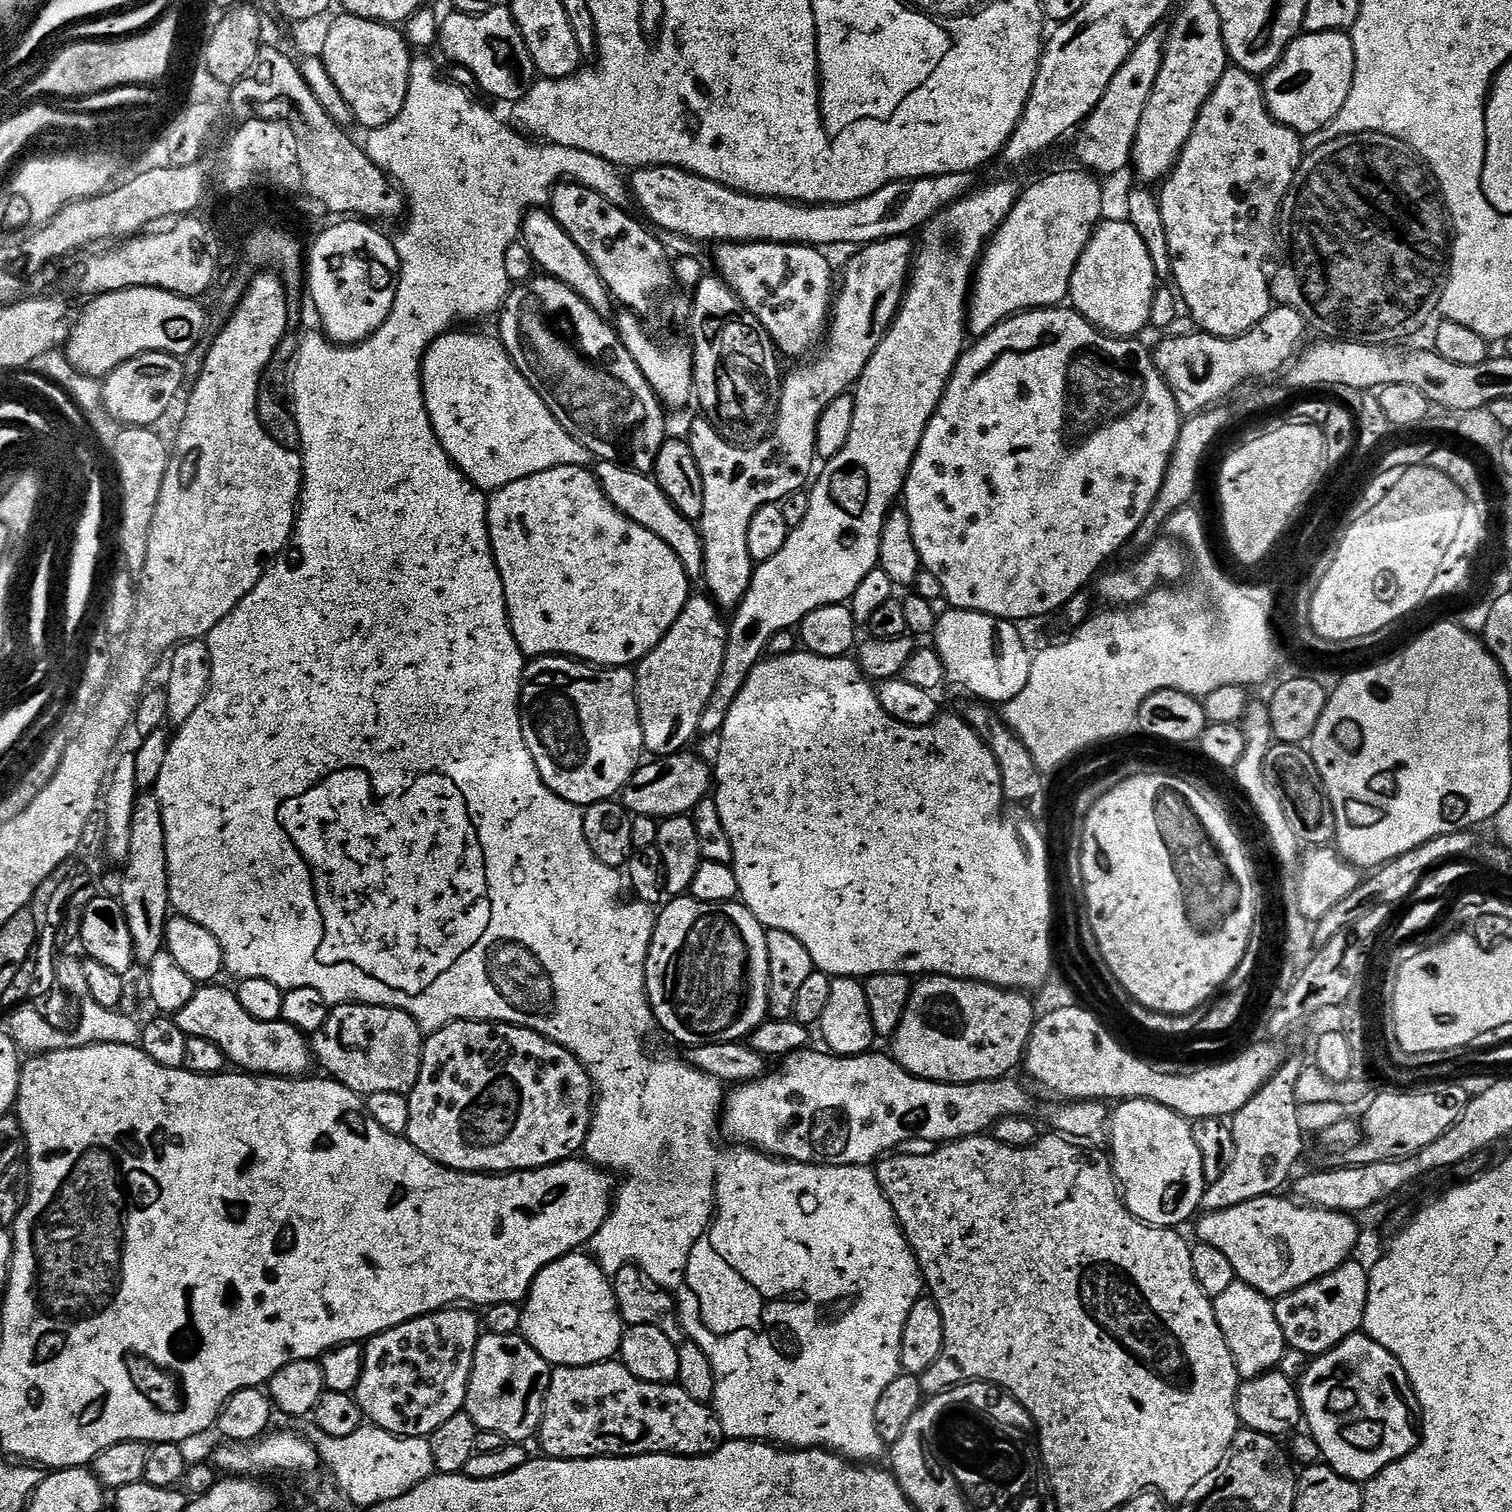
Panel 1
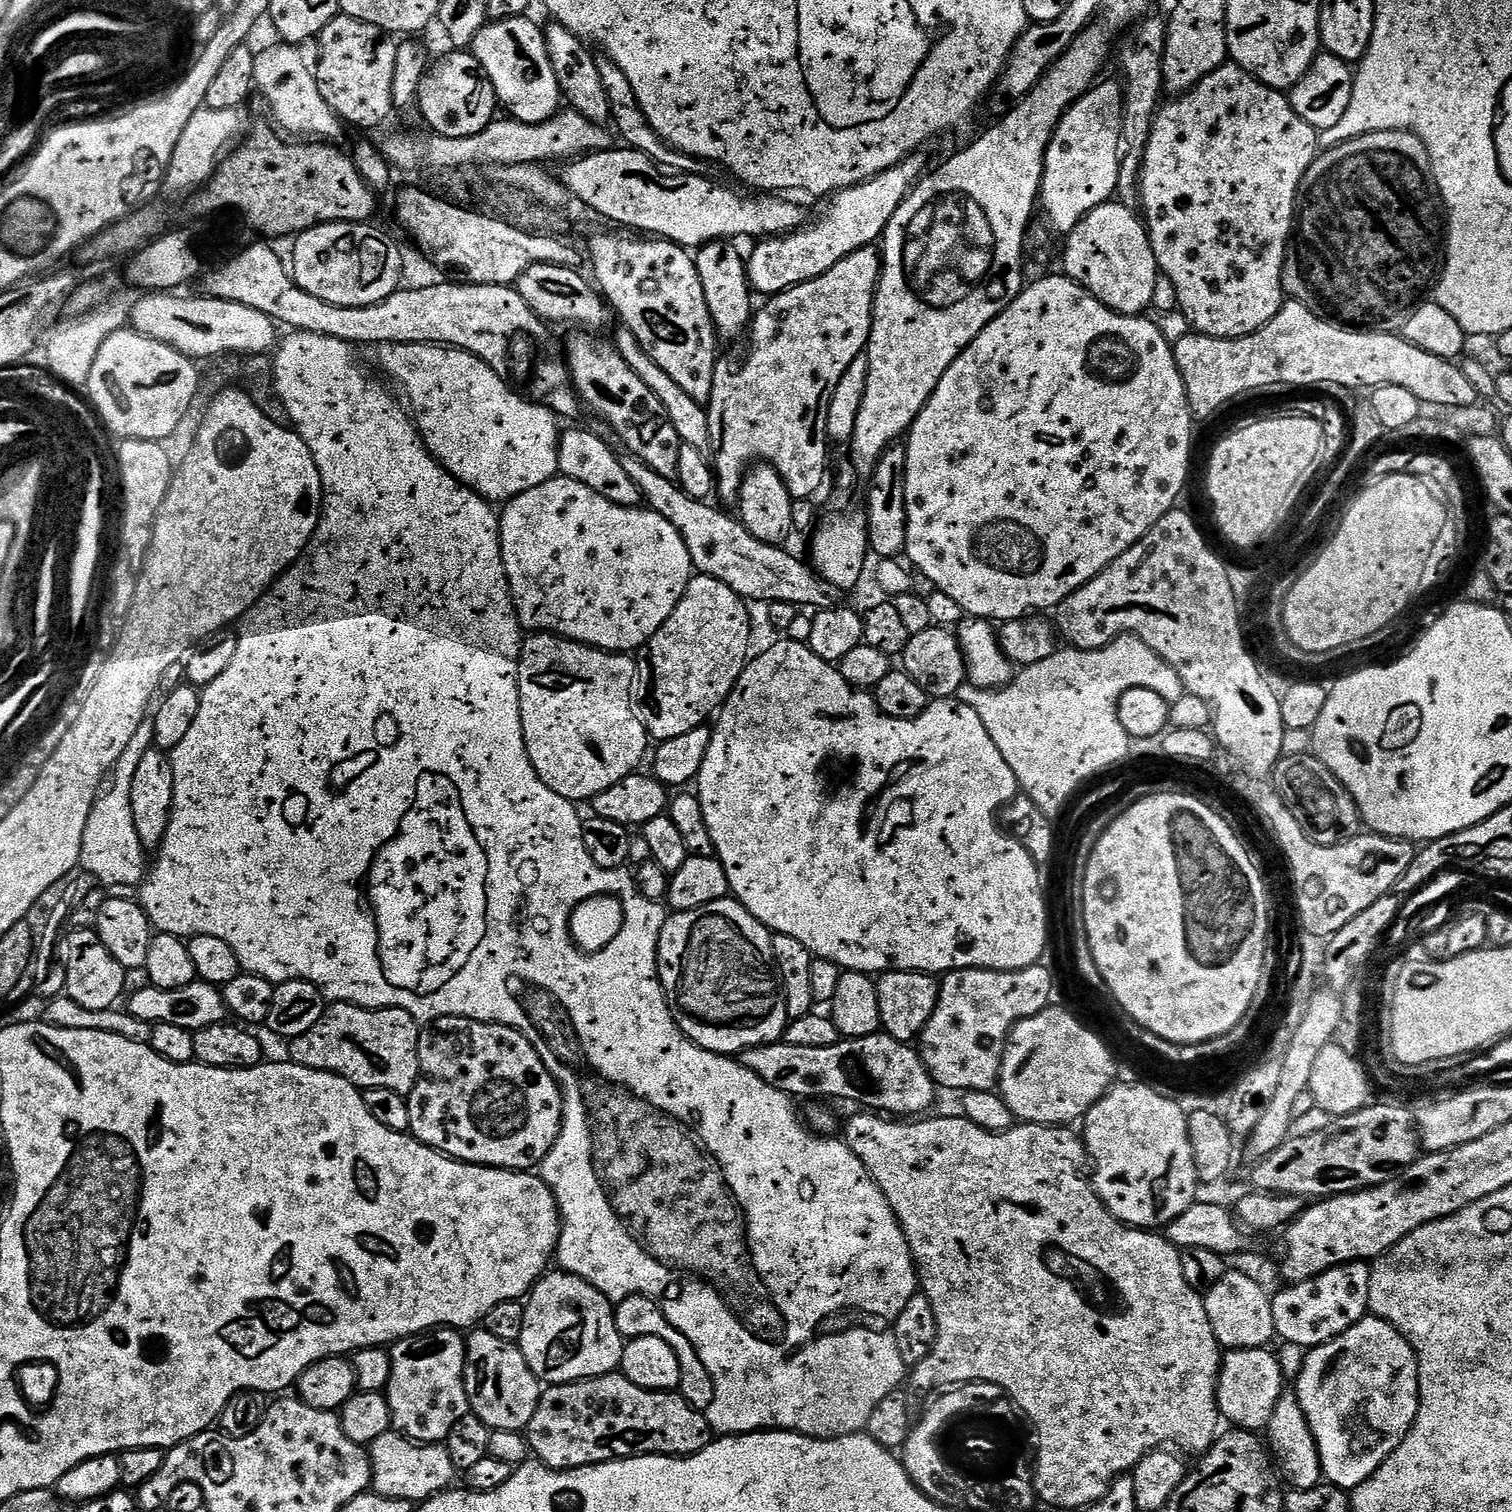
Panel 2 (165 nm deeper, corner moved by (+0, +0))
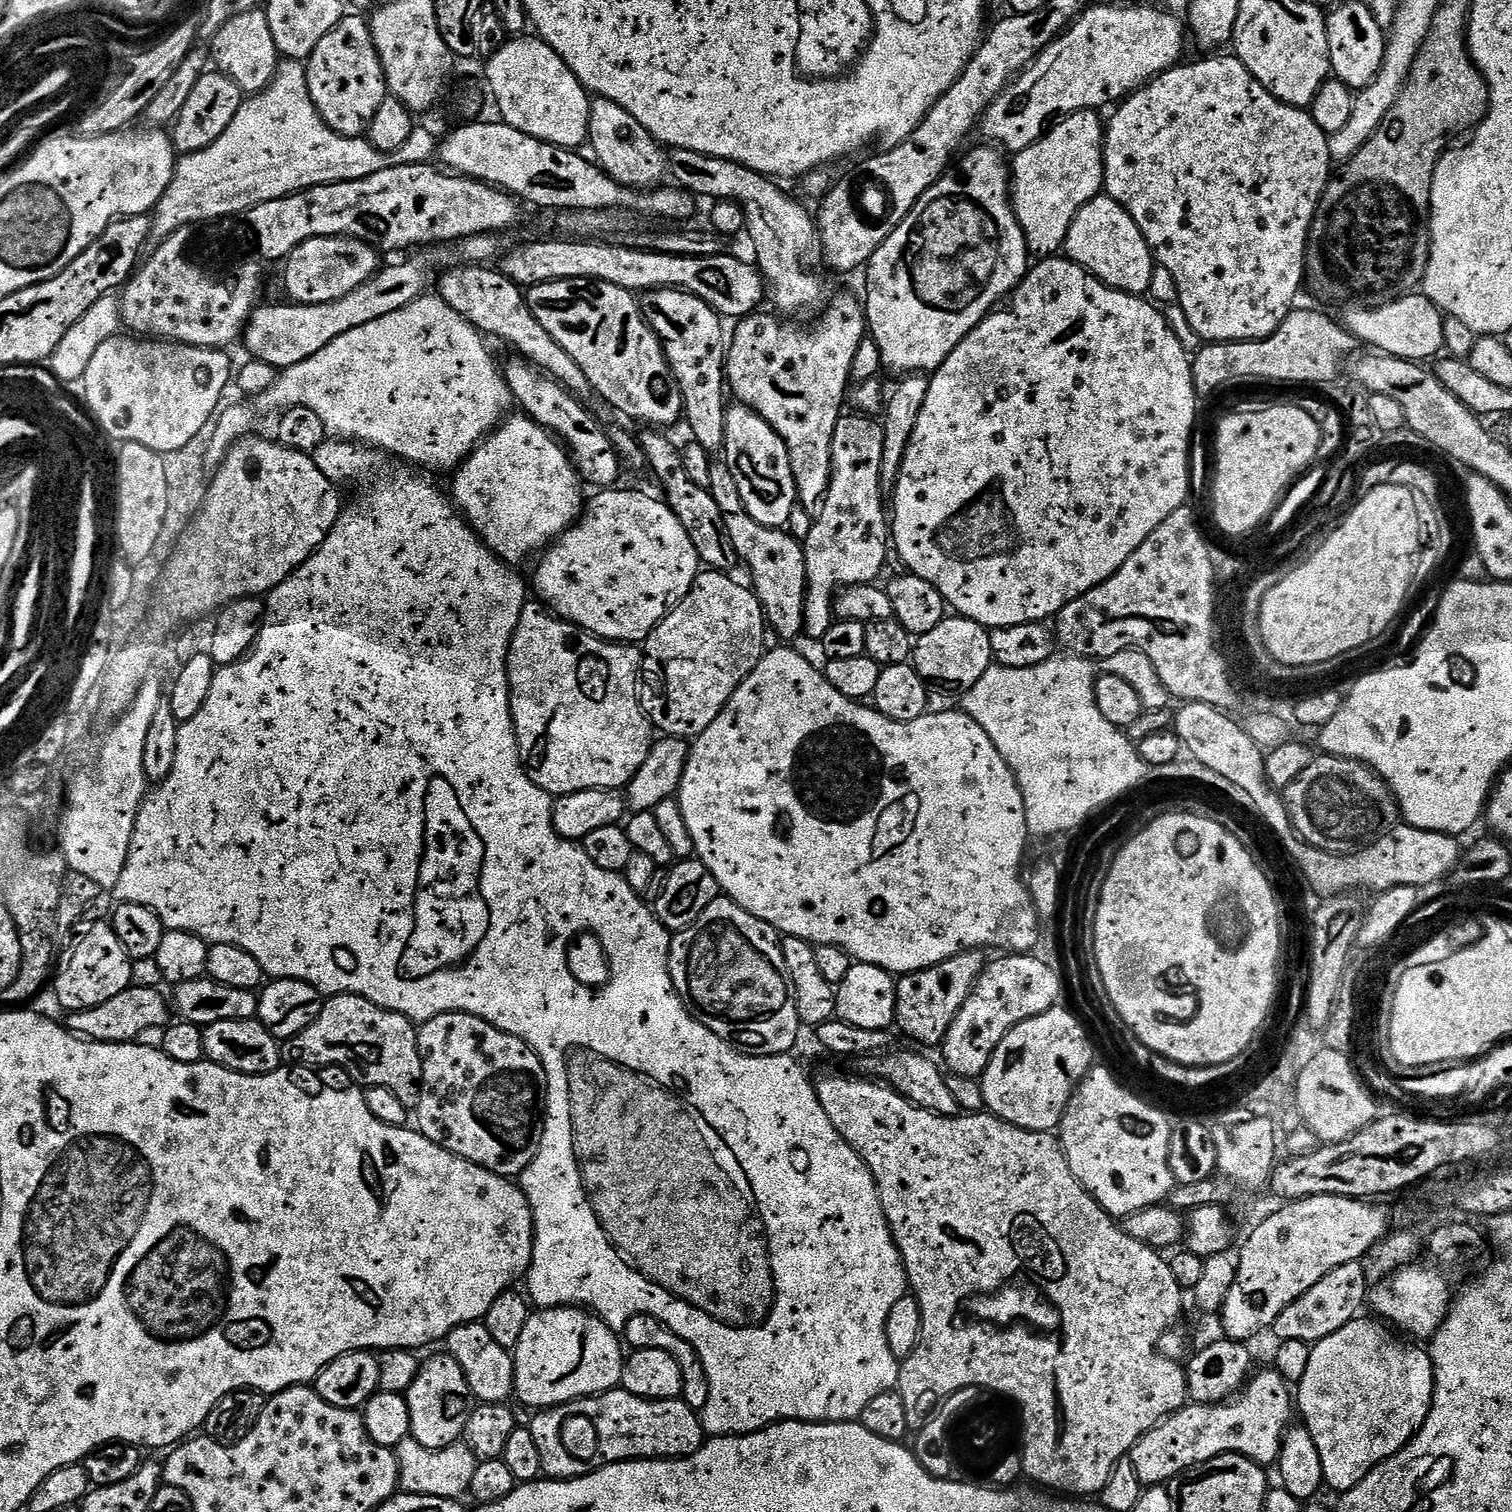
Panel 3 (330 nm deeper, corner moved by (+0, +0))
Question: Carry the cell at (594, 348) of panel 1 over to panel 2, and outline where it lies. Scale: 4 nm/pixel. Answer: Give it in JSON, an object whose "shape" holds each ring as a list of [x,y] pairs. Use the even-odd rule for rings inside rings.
{"shape":[[[584,330],[577,331],[577,333],[577,336],[569,338],[568,348],[566,344],[566,363],[568,375],[572,377],[572,386],[580,398],[581,405],[587,411],[589,408],[598,419],[605,420],[616,431],[621,442],[625,444],[623,447],[638,458],[642,458],[642,462],[646,462],[646,466],[650,466],[650,470],[662,474],[662,478],[676,480],[681,445],[680,435],[678,430],[674,430],[674,422],[670,422],[670,418],[666,414],[666,406],[662,406],[662,402],[658,402],[658,398],[654,398],[654,390],[650,390],[650,386],[646,386],[646,382],[642,382],[642,378],[638,378],[638,374],[634,374],[634,370],[630,370],[630,366],[626,366],[626,362],[620,356],[620,351],[609,341],[607,344],[606,341],[596,337],[599,335],[589,334]]]}

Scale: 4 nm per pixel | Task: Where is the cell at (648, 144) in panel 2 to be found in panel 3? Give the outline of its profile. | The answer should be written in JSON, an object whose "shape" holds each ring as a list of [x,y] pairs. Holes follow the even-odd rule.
{"shape":[[[674,148],[666,156],[670,176],[685,192],[697,198],[709,196],[709,201],[732,200],[744,212],[746,236],[756,247],[754,263],[764,277],[779,311],[800,312],[812,308],[824,292],[820,276],[812,272],[812,255],[818,252],[818,229],[813,213],[808,213],[792,196],[779,188],[775,179],[750,170],[738,162],[698,154],[694,150]]]}

